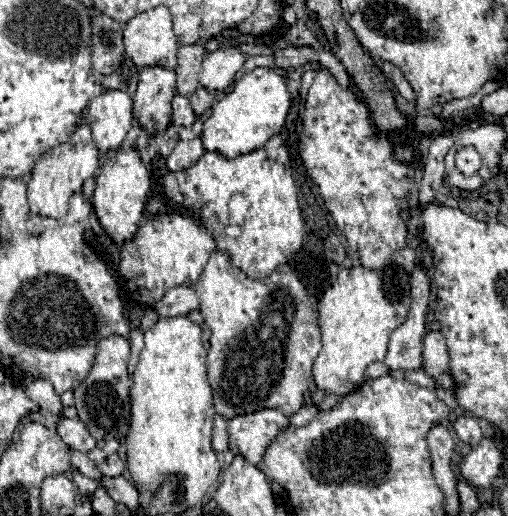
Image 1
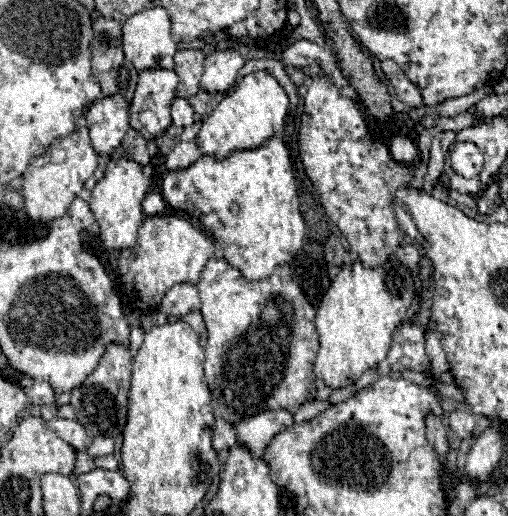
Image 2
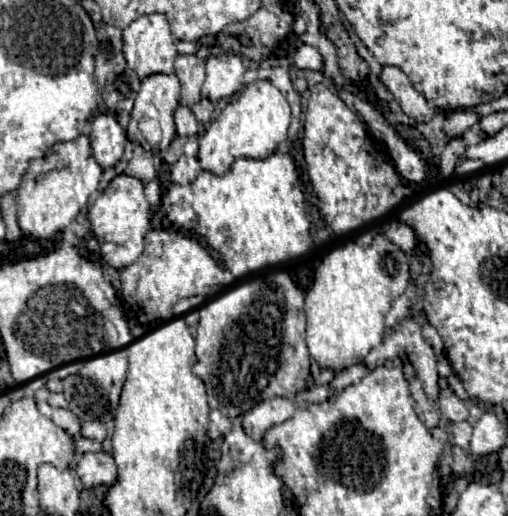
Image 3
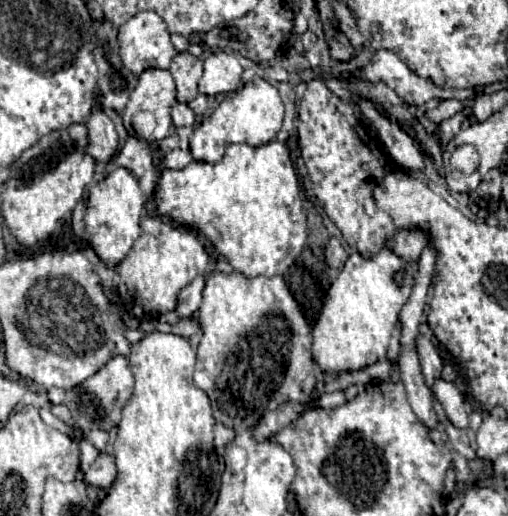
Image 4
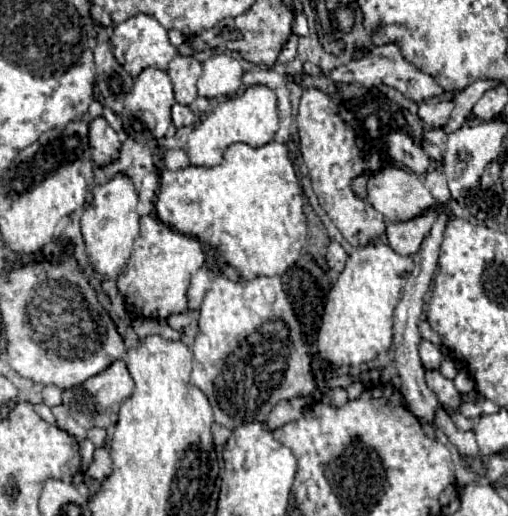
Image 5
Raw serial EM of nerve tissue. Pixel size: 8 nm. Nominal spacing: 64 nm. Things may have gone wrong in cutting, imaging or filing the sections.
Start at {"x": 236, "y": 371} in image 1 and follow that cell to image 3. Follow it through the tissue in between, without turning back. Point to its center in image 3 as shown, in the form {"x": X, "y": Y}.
{"x": 251, "y": 341}

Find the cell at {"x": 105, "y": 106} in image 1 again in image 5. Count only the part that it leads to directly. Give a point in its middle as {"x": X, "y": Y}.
{"x": 104, "y": 145}

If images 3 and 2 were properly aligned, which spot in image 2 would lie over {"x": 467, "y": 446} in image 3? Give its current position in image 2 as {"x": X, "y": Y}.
{"x": 471, "y": 454}

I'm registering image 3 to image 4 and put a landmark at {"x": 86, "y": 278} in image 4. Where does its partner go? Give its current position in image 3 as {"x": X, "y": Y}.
{"x": 90, "y": 287}

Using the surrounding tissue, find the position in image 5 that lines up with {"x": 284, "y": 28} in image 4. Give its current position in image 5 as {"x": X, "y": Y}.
{"x": 284, "y": 28}

